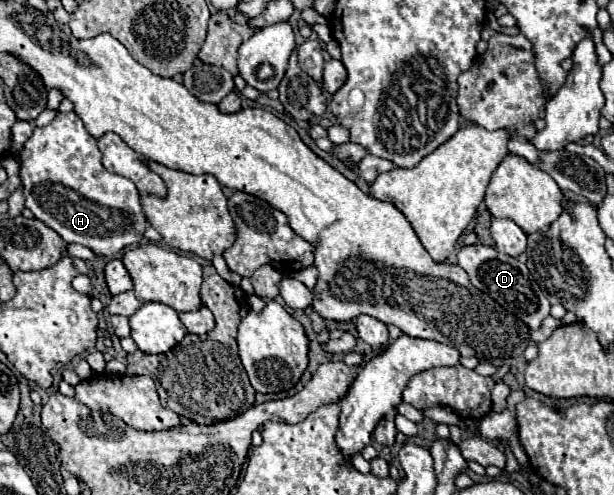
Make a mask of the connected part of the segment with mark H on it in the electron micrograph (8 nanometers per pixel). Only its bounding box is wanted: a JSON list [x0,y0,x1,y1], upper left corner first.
[19,112,147,256]

